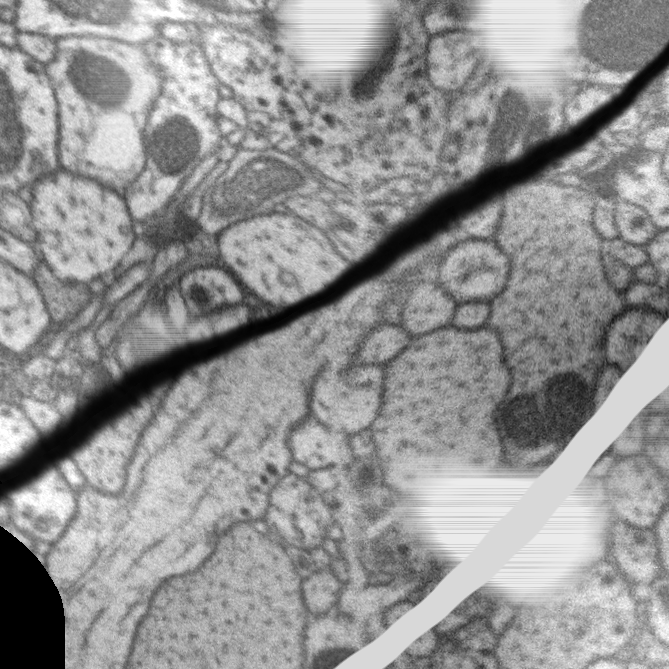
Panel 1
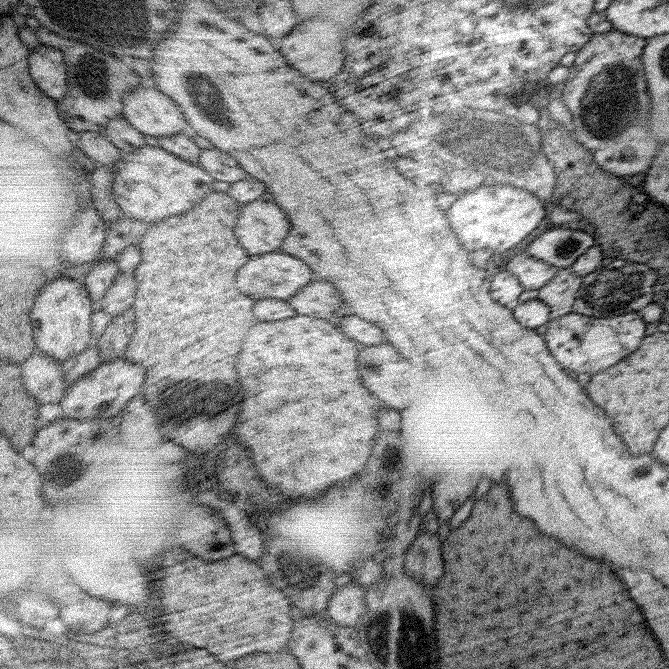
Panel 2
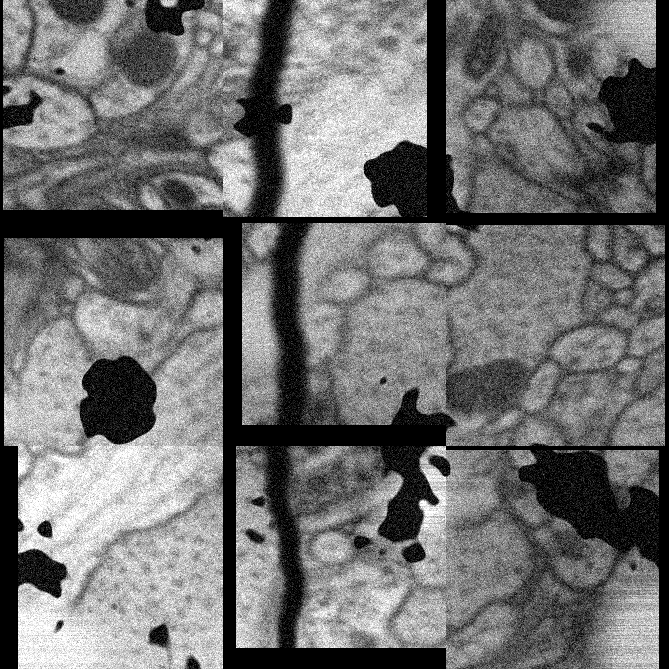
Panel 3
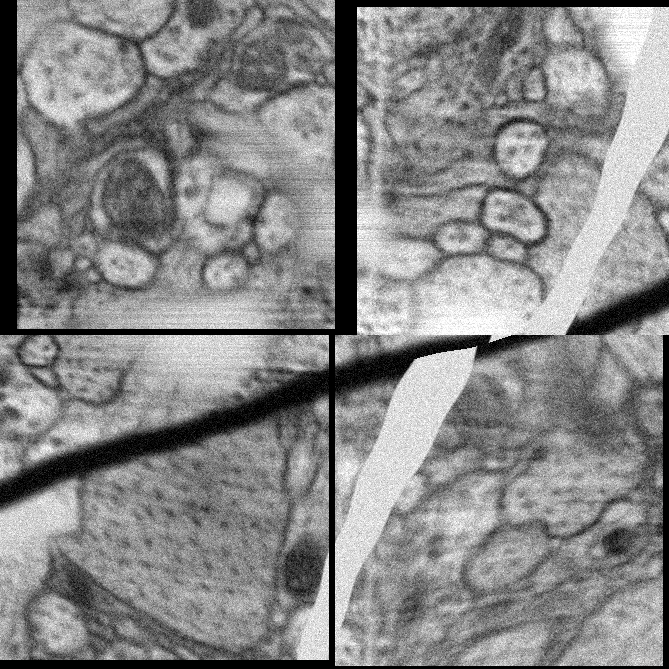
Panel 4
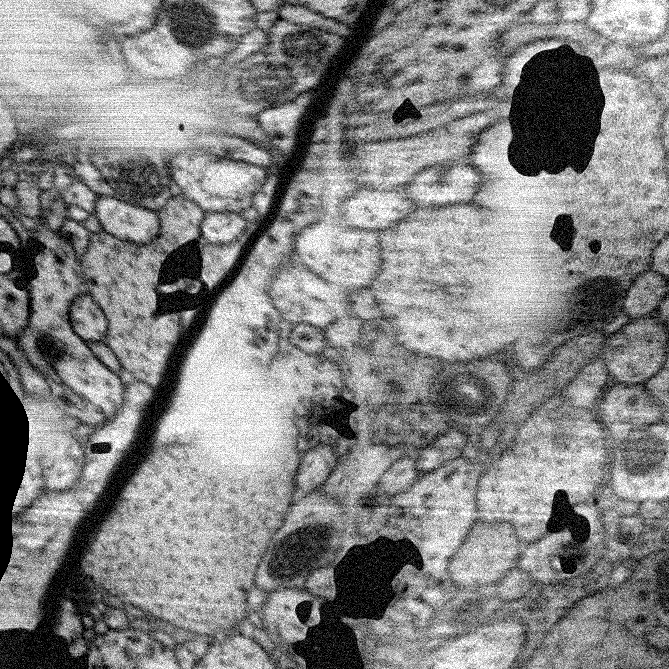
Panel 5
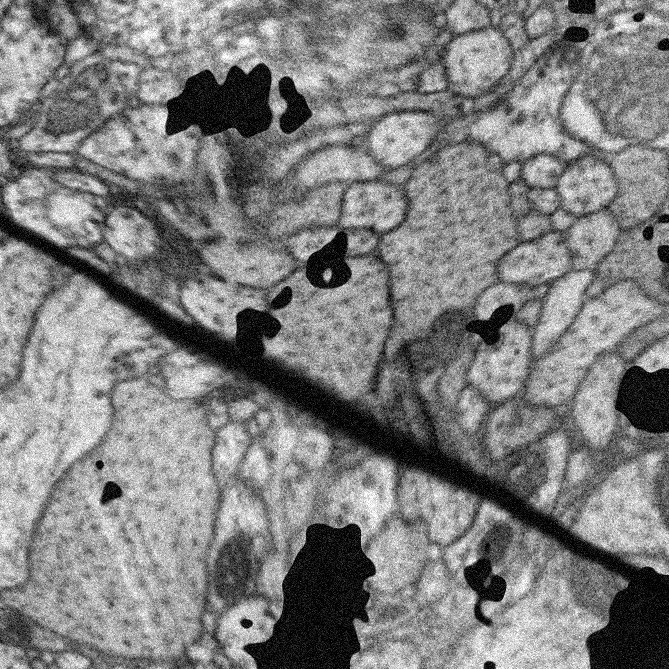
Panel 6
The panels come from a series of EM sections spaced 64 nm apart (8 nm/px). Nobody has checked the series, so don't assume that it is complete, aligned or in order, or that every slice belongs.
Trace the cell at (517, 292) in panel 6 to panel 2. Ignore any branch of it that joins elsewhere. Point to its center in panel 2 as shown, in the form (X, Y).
(135, 426)

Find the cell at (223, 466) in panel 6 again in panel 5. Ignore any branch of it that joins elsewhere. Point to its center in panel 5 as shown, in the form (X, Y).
(317, 465)

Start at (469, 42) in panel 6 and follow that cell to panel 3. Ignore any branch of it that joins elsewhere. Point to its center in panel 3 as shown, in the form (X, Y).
(538, 142)

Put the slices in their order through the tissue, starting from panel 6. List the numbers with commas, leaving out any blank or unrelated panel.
6, 4, 5, 1, 3, 2

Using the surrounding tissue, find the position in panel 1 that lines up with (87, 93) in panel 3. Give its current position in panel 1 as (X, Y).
(122, 186)

